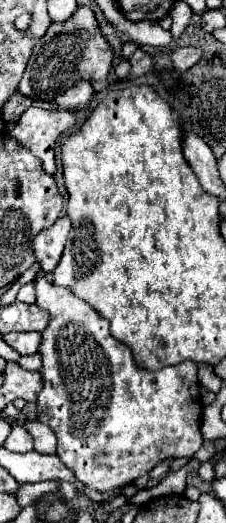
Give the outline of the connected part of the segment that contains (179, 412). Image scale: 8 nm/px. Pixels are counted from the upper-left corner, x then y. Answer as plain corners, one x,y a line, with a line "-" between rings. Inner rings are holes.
36,277
34,285
38,297
36,303
50,313
50,321
42,331
38,347
38,353
42,355
40,375
44,385
36,399
38,421
46,423
56,433
56,455
76,475
76,479
88,489
108,493
134,483
164,459
190,459
202,447
202,401
196,379
198,367
192,361
184,361
160,371
138,369
130,349
110,335
108,323
100,319
86,301
78,301
76,295
52,285
46,277

